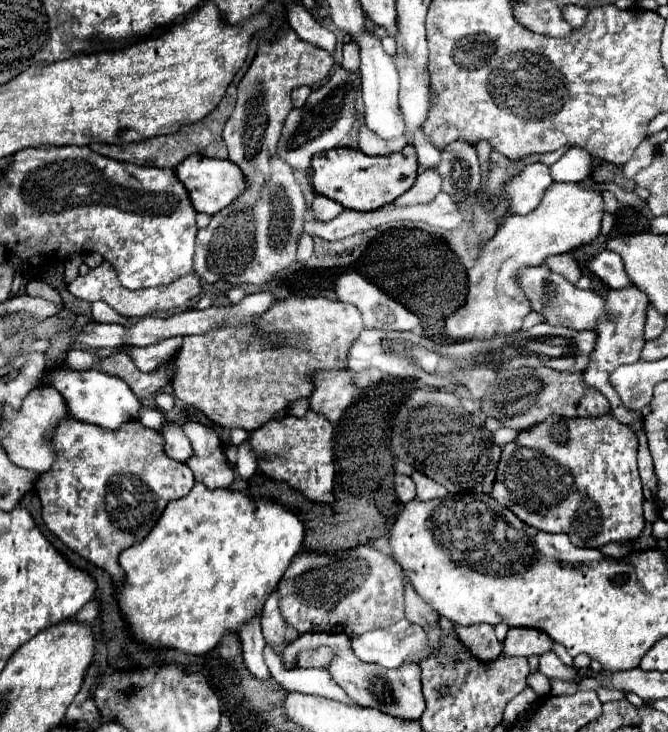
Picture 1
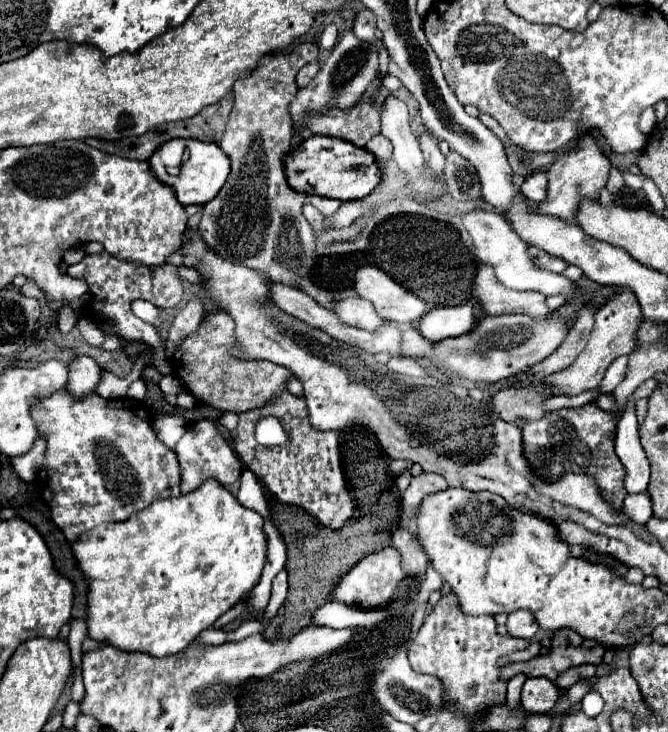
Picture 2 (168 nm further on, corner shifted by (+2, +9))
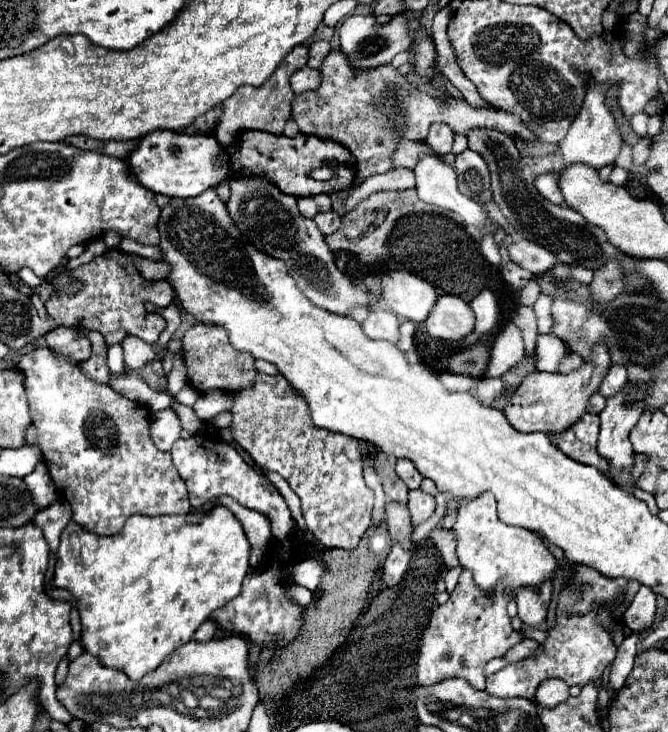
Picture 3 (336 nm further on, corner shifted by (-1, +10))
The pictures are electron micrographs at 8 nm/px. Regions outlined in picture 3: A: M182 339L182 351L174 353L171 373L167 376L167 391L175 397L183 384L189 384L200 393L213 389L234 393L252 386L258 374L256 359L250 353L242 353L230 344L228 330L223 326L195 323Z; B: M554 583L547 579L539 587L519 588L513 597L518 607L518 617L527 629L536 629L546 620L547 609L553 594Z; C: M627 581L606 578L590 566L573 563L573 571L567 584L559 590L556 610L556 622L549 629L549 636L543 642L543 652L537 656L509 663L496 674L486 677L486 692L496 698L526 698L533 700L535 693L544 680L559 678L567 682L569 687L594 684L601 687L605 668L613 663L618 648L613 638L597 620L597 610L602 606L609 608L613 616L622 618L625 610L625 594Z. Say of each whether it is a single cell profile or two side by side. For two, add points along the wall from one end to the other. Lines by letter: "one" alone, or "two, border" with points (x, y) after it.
A: two, border (182, 351), (186, 370), (186, 382)
B: one
C: one

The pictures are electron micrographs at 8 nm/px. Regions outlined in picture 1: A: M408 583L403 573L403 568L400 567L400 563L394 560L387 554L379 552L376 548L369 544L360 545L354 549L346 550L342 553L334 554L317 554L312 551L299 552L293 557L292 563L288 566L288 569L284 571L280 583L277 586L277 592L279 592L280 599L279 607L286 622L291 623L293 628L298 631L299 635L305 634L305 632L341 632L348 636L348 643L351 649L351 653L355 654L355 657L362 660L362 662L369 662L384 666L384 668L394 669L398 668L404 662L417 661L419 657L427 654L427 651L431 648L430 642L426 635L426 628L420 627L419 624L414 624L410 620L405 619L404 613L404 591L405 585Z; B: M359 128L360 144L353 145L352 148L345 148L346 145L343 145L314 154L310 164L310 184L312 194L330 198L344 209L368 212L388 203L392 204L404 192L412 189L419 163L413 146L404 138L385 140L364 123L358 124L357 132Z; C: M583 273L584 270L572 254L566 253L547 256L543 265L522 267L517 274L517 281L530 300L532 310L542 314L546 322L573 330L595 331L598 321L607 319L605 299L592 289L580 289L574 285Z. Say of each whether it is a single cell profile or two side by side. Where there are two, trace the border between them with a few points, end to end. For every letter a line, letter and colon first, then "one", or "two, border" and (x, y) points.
A: two, border (404, 619), (399, 619), (386, 627), (370, 629), (349, 637)
B: two, border (408, 144), (400, 150), (385, 156), (368, 155), (355, 147)
C: two, border (542, 265), (546, 265), (556, 273), (561, 274), (573, 284)

